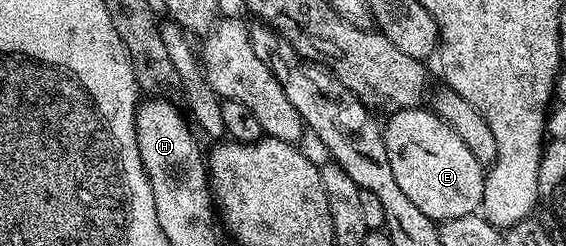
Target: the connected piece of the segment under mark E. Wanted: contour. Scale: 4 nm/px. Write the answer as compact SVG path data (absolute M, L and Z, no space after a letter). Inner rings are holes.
M417 107L403 109L391 114L383 122L384 142L386 143L386 156L390 158L390 167L394 171L394 179L398 187L414 202L414 207L422 211L422 215L429 217L437 223L450 219L462 219L462 215L476 213L484 203L485 166L474 159L470 147L454 135L454 131L431 108Z

